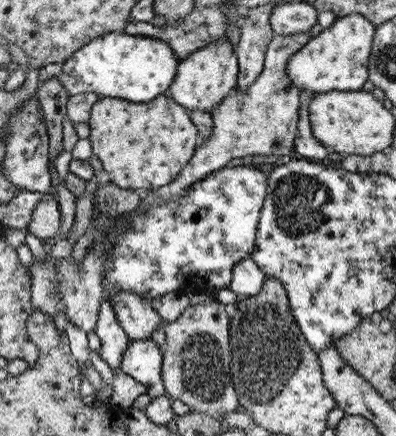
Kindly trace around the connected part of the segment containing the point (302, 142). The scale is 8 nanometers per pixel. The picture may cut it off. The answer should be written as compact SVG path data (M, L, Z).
M299 90L298 102L298 122L296 124L297 132L293 143L293 152L296 157L303 160L312 160L318 162L327 155L327 151L311 136L311 129L308 121L308 105L312 100L312 92Z

